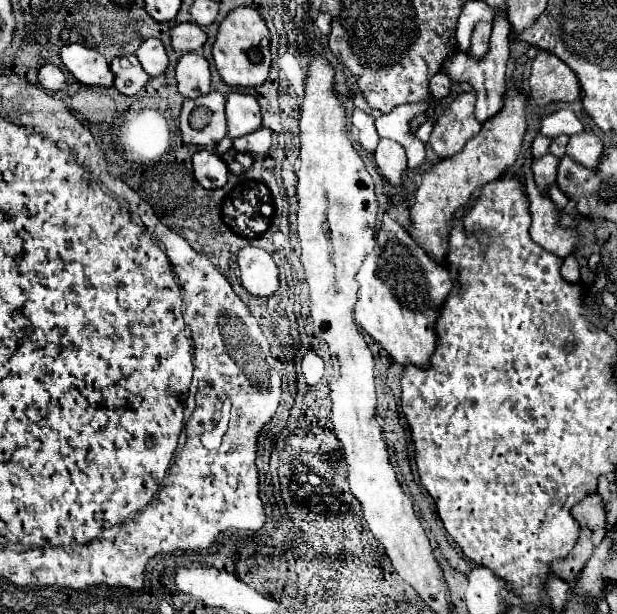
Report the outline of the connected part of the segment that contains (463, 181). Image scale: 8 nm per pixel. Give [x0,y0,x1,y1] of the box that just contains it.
[409,89,527,263]

